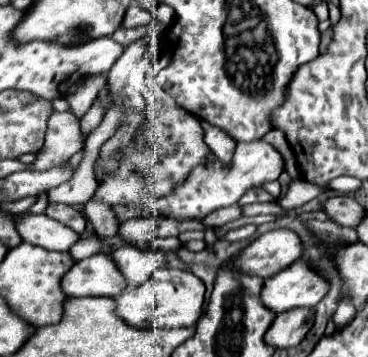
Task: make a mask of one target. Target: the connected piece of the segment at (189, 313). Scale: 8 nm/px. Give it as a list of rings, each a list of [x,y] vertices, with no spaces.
[[[162,268],[156,270],[150,280],[146,280],[142,286],[130,288],[124,294],[116,298],[118,302],[118,316],[134,326],[134,328],[154,328],[154,314],[156,314],[156,328],[186,328],[194,326],[198,318],[202,316],[202,304],[204,304],[204,282],[186,270],[172,270]]]

